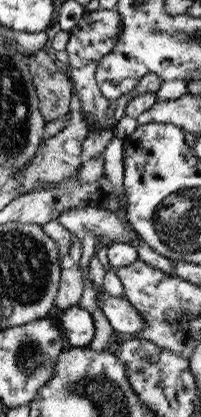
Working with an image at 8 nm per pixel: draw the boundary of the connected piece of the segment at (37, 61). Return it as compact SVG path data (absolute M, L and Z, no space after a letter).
M44 50L30 56L27 67L32 75L44 121L50 122L67 114L74 93L68 72L57 69L55 61Z

